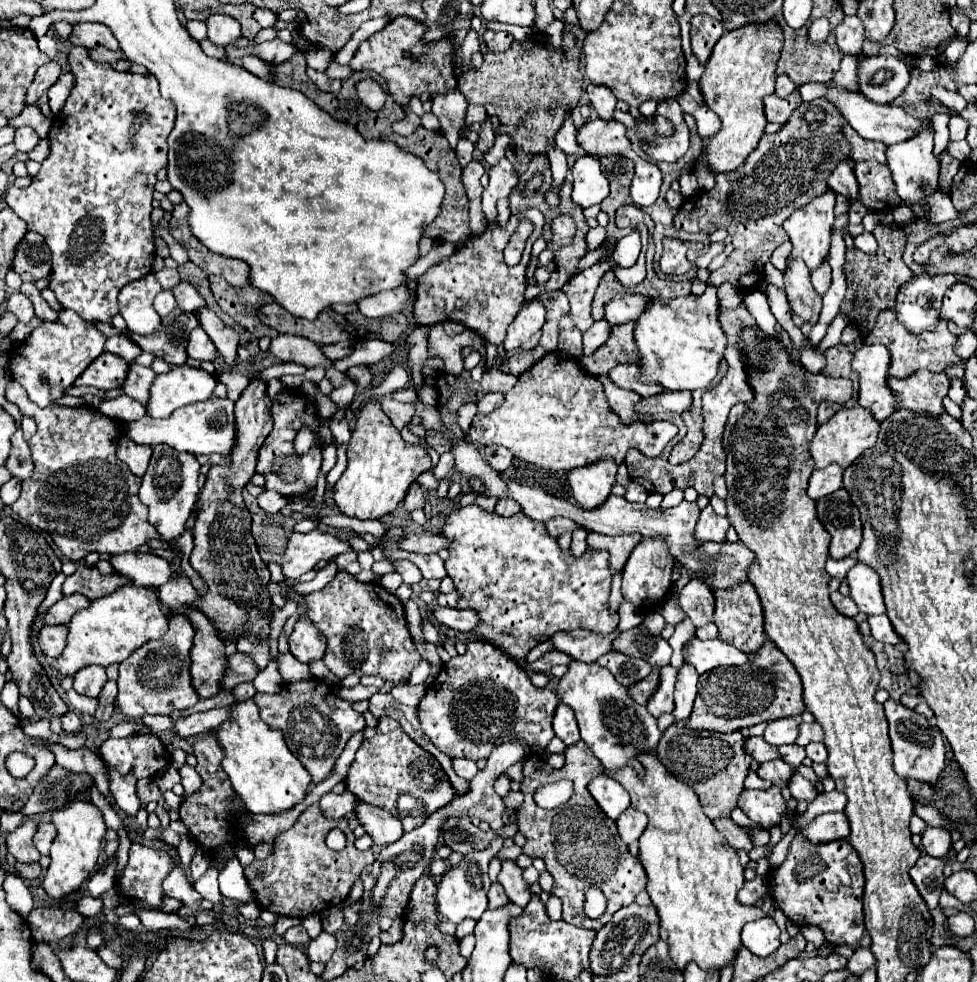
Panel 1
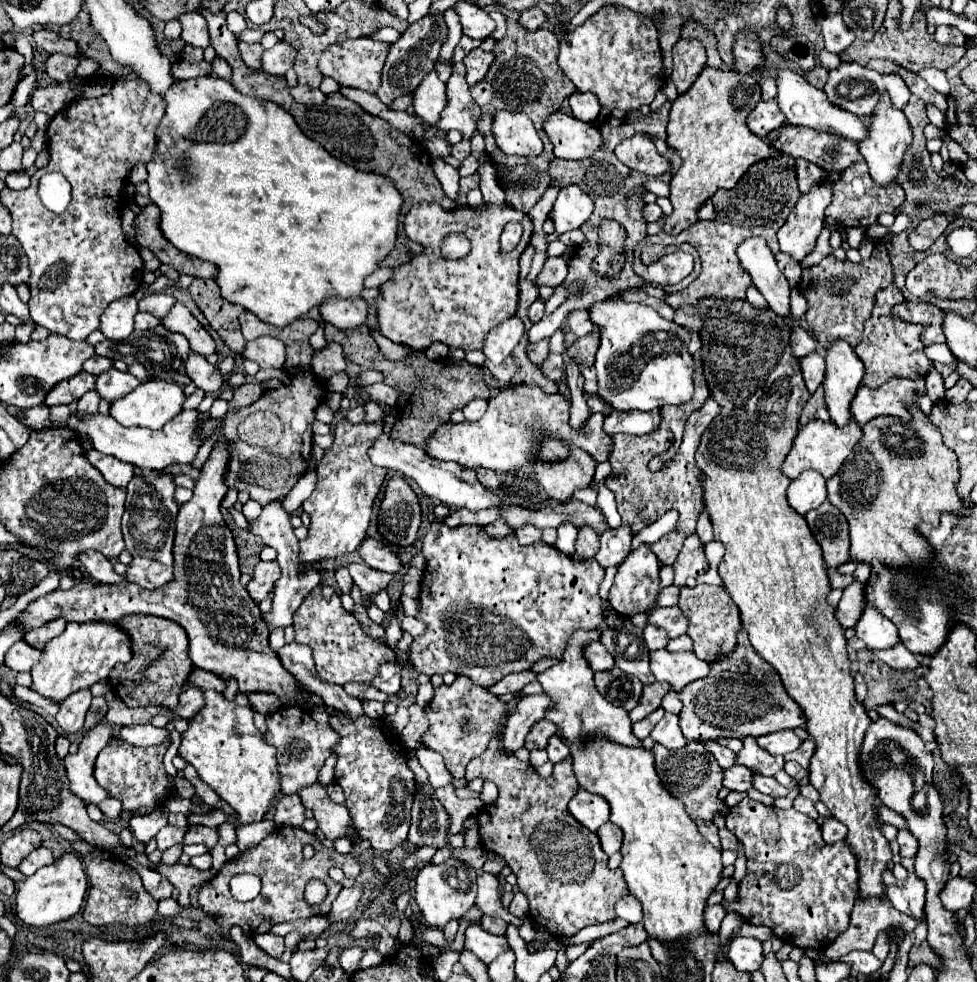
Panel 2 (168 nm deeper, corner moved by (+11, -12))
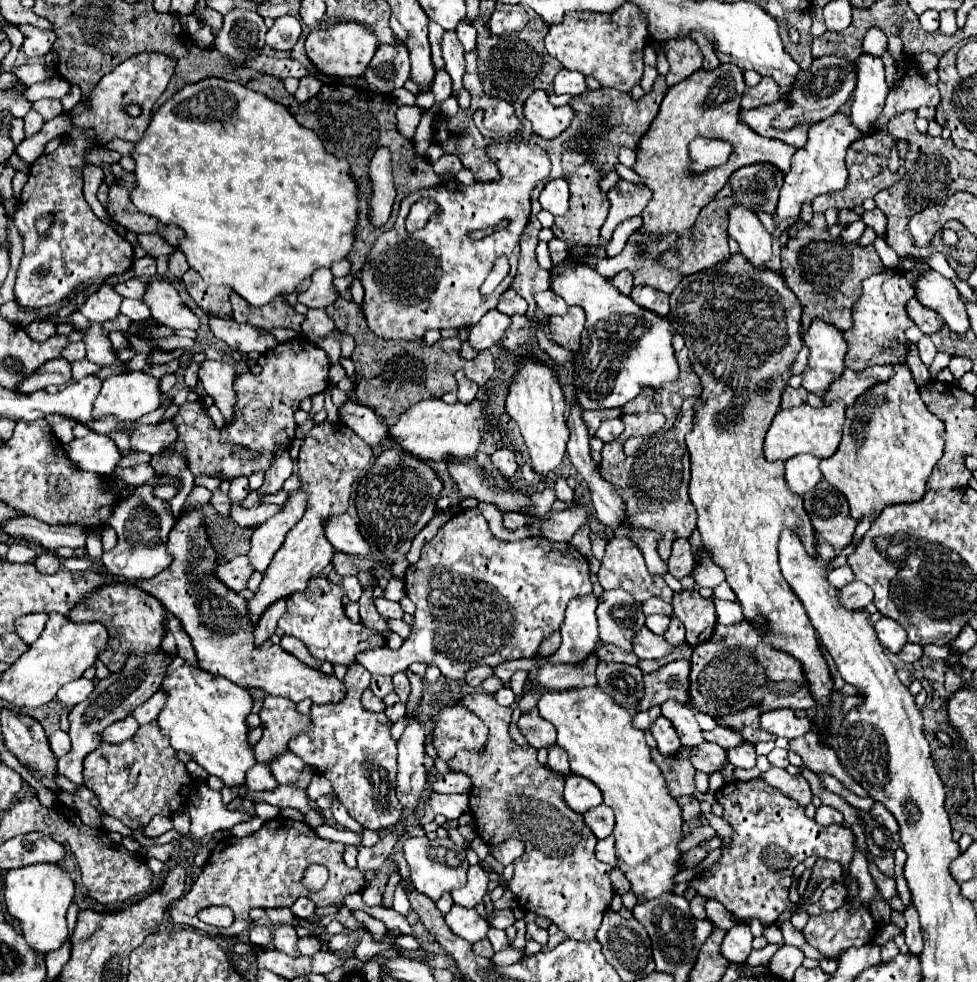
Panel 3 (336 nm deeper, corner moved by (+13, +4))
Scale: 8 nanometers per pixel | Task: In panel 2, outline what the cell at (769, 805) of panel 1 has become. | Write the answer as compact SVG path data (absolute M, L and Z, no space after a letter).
M743 798L731 812L727 814L727 830L733 832L747 856L747 874L739 882L739 892L735 902L723 900L727 912L737 912L743 916L745 922L755 926L769 926L777 938L799 946L803 950L825 950L837 936L845 932L849 926L849 914L855 904L859 892L859 874L857 874L857 860L845 842L825 844L821 838L819 824L809 816L797 810L779 810L777 806L765 806L751 798Z

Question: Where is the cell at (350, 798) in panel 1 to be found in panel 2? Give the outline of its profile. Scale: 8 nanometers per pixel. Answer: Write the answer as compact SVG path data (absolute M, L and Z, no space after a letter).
M283 792L277 794L277 804L273 808L273 822L277 826L301 826L305 820L303 814L305 814L305 808L297 794L293 796Z

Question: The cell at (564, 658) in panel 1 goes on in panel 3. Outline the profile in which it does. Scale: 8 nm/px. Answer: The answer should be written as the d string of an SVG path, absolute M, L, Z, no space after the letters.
M479 666L479 668L471 668L471 672L467 672L465 676L465 682L479 688L483 684L483 680L487 680L489 676L493 676L493 668L491 666Z

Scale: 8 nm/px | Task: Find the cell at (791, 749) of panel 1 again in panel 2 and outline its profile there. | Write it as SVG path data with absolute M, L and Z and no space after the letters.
M743 738L743 748L739 750L739 764L749 766L751 772L773 776L783 768L783 756L775 756L761 750L755 738Z

